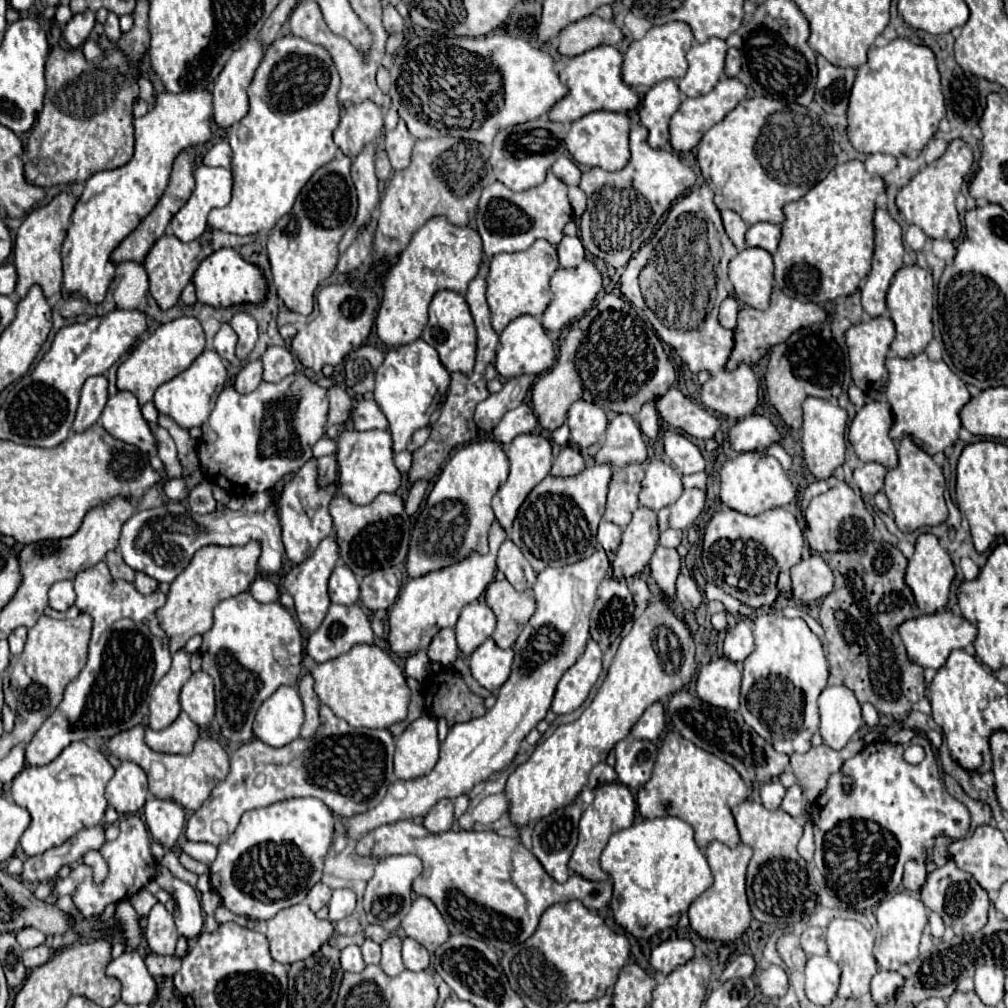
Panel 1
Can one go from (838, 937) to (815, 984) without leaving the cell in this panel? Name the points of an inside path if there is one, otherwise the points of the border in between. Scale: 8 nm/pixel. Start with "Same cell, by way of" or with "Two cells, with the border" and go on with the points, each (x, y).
Two cells, with the border (829, 956), (840, 966), (841, 969), (840, 986), (838, 989), (838, 994)

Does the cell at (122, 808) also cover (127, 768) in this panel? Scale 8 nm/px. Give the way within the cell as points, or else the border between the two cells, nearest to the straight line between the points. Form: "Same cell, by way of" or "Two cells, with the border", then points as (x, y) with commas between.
Same cell, by way of (117, 792), (119, 778)

